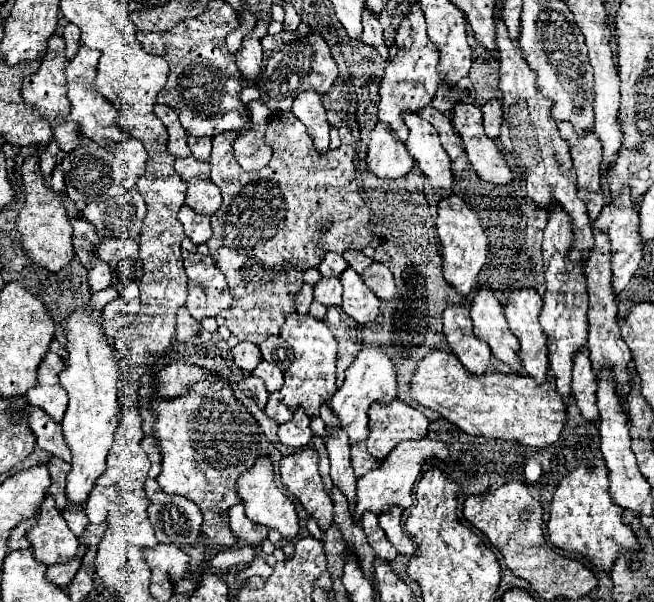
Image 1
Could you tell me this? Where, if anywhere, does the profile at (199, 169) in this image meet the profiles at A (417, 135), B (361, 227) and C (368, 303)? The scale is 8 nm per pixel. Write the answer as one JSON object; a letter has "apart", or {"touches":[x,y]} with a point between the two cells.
{"A":"apart","B":{"touches":[216,186]},"C":"apart"}

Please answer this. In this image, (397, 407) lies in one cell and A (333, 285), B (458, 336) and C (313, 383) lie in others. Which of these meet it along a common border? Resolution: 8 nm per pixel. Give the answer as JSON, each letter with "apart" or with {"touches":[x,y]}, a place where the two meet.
{"A":"apart","B":"apart","C":"apart"}

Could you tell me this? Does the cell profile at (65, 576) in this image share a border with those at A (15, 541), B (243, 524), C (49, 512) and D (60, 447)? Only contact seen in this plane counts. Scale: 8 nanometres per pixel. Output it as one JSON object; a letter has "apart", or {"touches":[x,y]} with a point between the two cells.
{"A":"apart","B":"apart","C":{"touches":[67,560]},"D":"apart"}

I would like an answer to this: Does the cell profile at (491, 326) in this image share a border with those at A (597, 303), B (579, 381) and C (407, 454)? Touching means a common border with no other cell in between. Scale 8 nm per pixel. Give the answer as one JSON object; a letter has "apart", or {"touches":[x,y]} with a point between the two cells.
{"A":"apart","B":"apart","C":"apart"}

